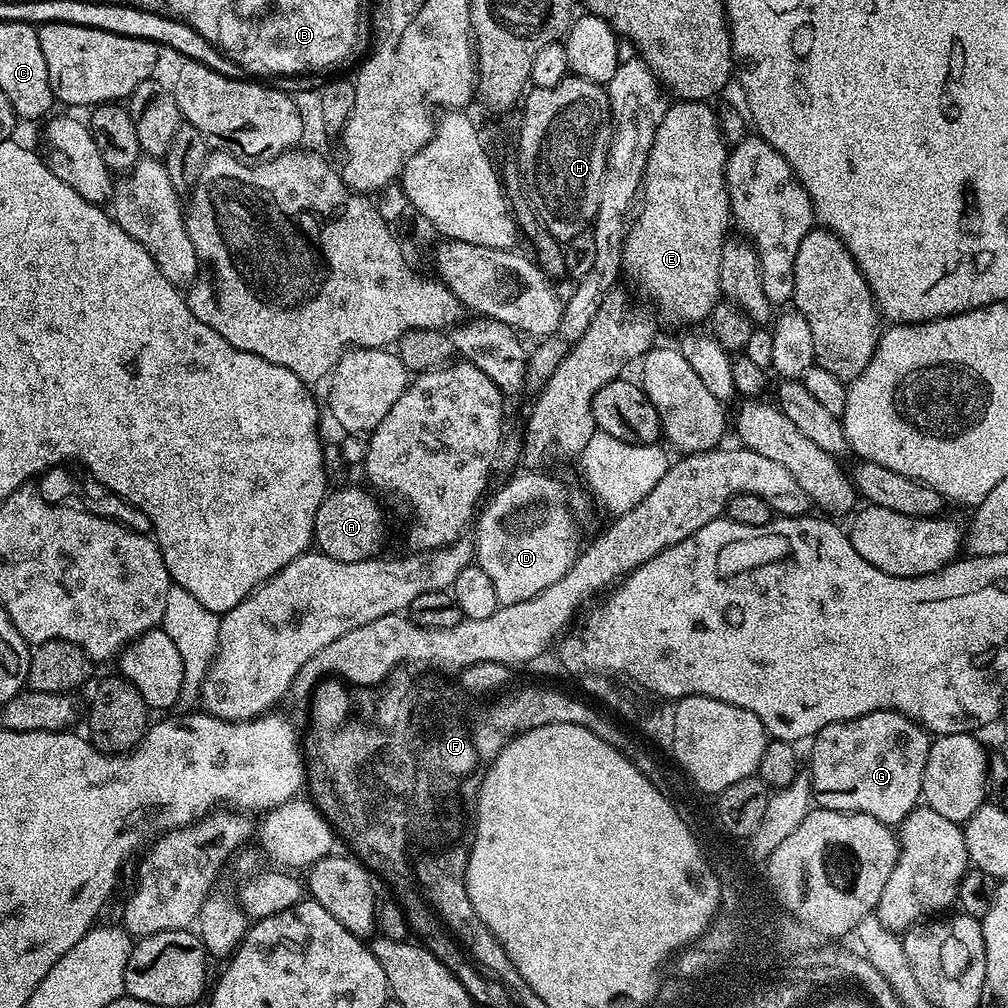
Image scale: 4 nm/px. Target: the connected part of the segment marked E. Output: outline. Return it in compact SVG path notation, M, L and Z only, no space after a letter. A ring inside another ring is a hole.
M699 100L669 103L666 114L654 134L648 165L644 171L644 187L638 211L628 226L624 242L623 267L632 271L640 288L656 300L670 319L685 320L688 326L707 321L712 307L721 299L718 262L722 262L722 246L729 235L730 209L724 185L724 167L729 145L724 145L724 132L713 105Z

